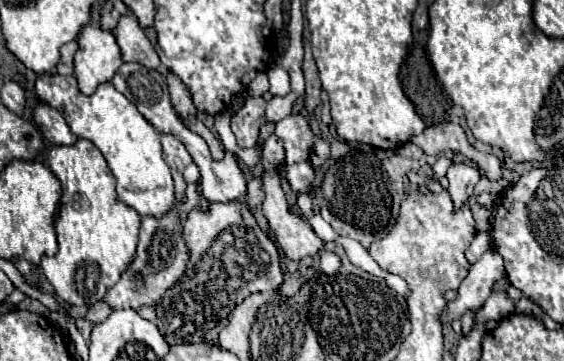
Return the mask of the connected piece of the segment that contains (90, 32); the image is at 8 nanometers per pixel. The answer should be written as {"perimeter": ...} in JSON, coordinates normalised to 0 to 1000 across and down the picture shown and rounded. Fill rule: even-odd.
{"perimeter":[[[165,64],[151,69],[140,97],[140,141],[133,152],[133,213],[140,252],[165,263],[179,230],[200,219],[215,186],[215,141],[200,91],[168,75]]]}

